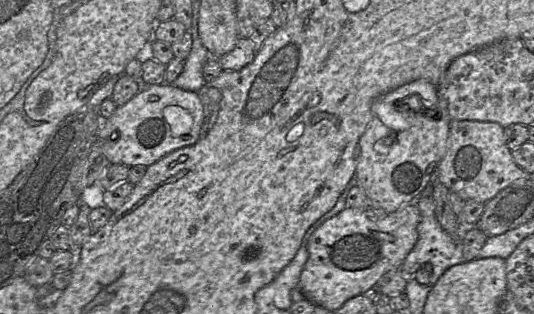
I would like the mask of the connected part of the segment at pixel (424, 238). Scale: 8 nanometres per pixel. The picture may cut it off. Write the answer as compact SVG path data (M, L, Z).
M418 197L415 202L420 211L418 224L418 239L413 249L406 256L400 271L407 277L412 277L423 264L432 265L429 285L432 287L441 275L450 267L463 263L462 247L458 239L448 234L440 225L435 215L435 204L432 197Z

